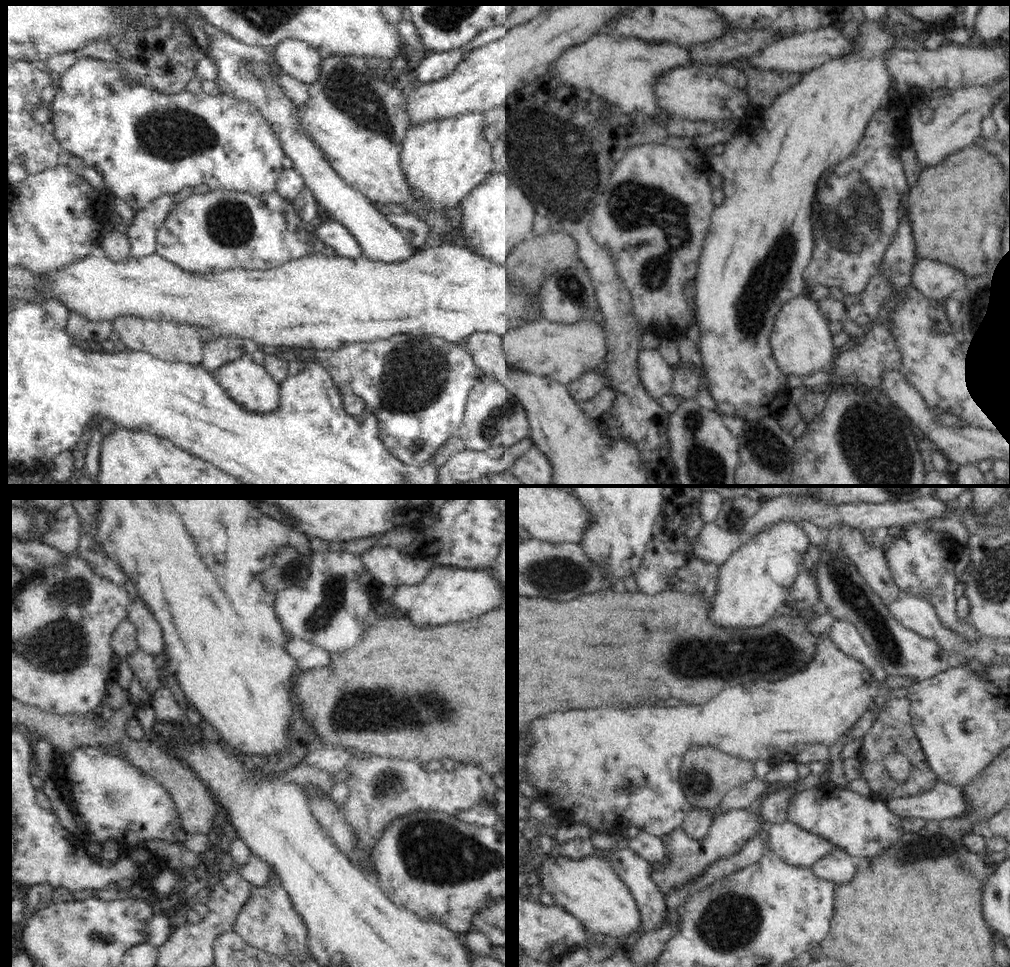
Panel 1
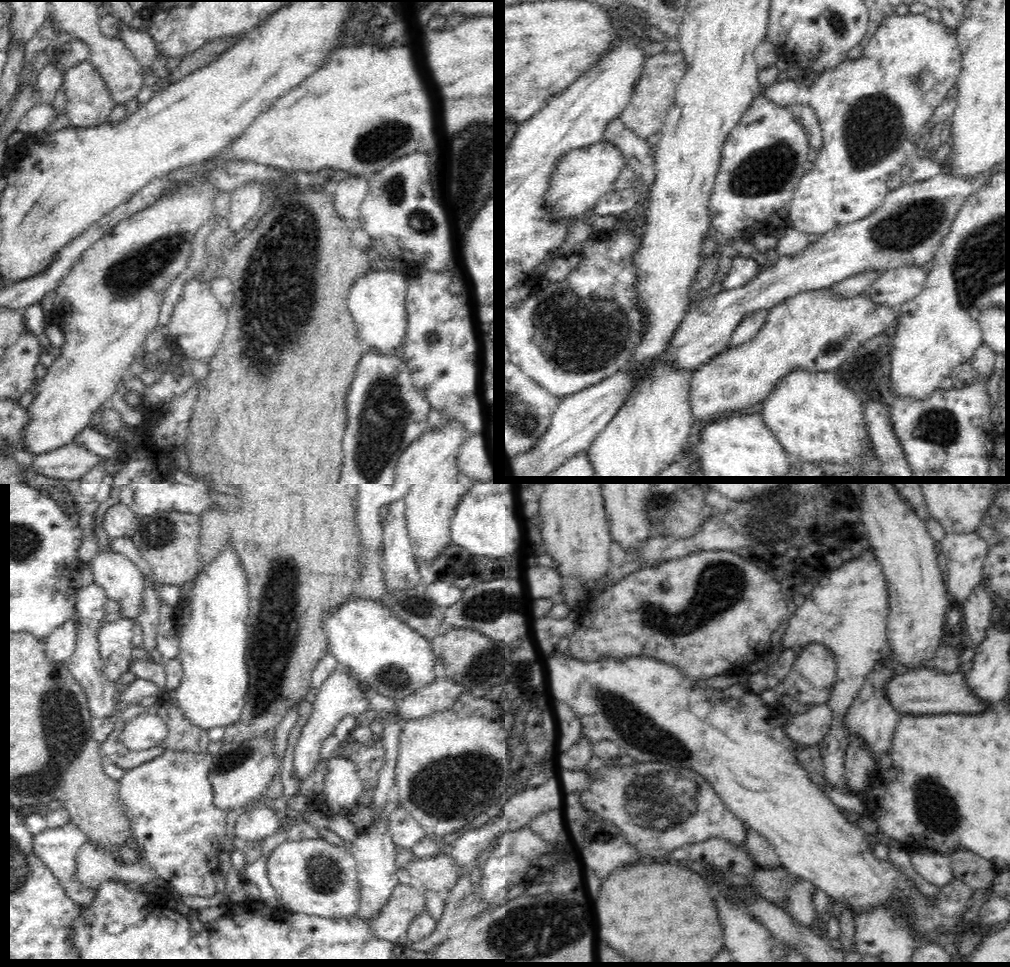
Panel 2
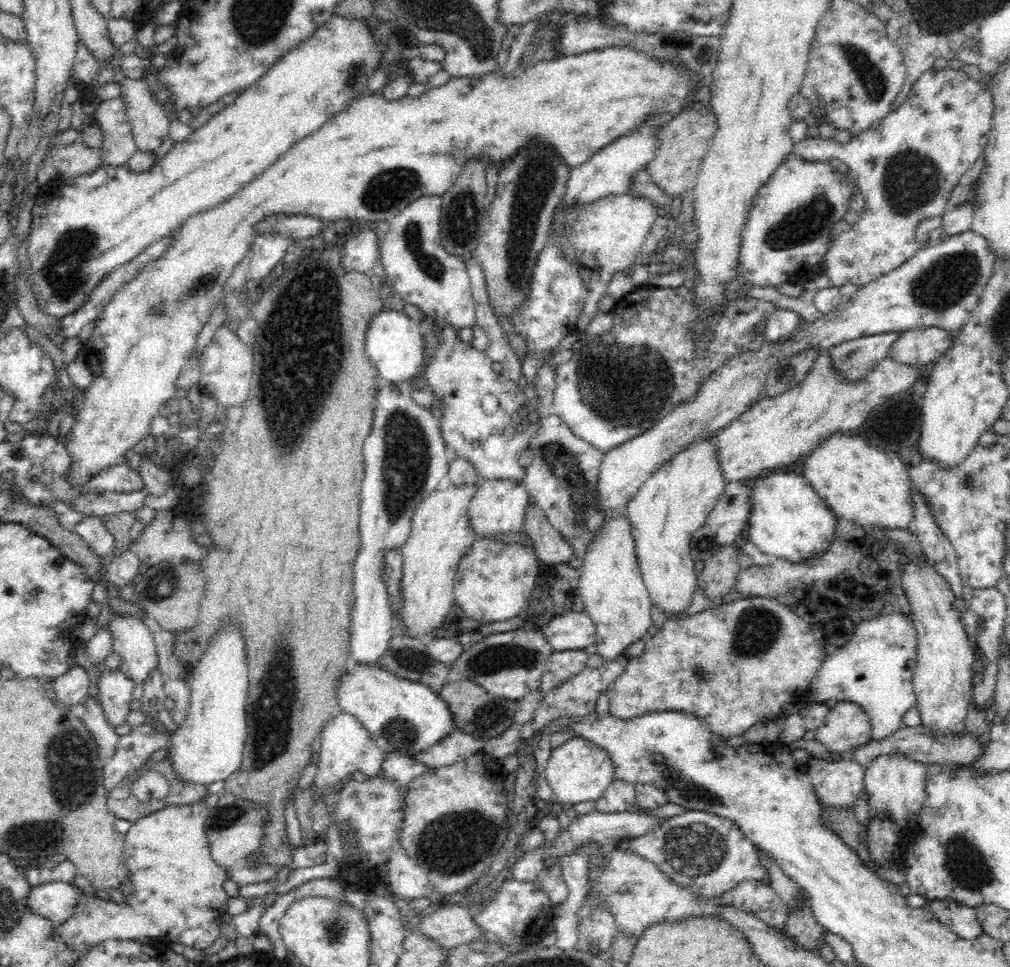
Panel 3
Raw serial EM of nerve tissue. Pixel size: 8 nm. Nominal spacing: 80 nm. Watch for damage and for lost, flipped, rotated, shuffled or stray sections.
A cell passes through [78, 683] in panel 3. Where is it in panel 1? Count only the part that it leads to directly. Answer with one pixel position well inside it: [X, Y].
[839, 866]

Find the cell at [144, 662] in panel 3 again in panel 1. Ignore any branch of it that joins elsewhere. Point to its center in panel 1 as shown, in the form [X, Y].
[731, 829]

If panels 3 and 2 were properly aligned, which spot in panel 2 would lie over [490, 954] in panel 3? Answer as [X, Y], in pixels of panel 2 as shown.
[486, 901]

